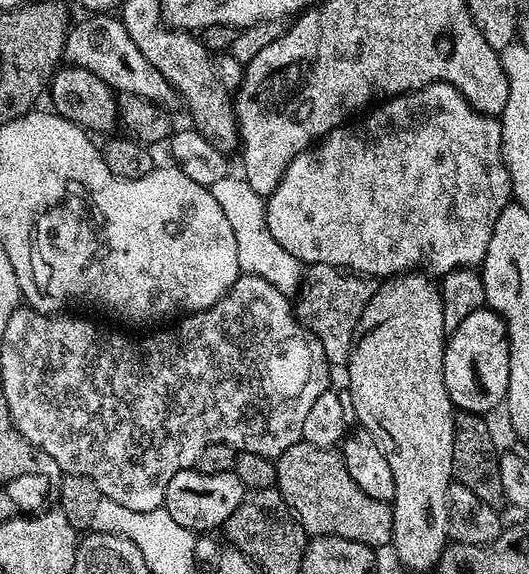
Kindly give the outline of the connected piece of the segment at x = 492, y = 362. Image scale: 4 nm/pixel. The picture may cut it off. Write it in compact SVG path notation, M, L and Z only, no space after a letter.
M481 309L470 313L455 331L449 332L444 349L444 385L458 411L487 413L501 404L508 389L510 339L497 311Z

